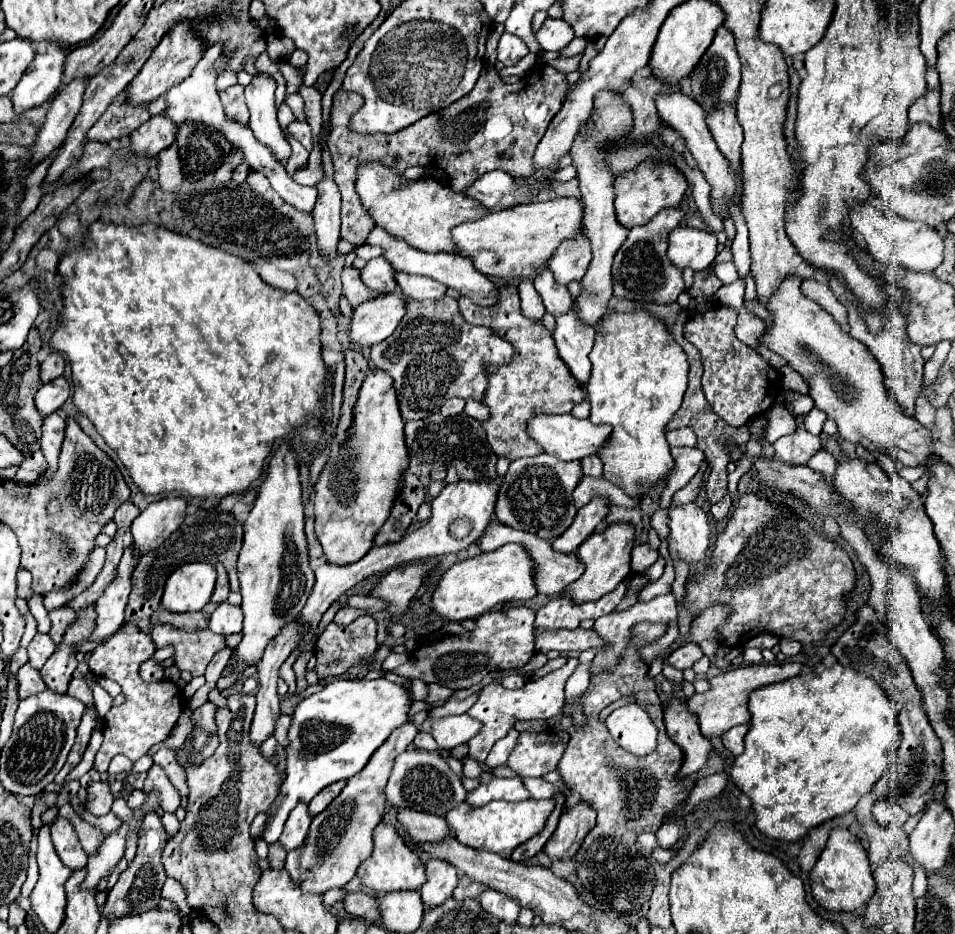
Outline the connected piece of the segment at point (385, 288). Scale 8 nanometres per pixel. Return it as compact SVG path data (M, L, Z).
M374 258L366 262L366 266L360 270L360 278L370 290L376 290L382 294L394 292L394 288L398 286L394 280L392 266L388 264L386 258Z

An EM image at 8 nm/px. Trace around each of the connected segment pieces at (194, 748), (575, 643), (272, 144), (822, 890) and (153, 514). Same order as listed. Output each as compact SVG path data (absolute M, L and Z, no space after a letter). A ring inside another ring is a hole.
M206 702L200 708L192 710L190 716L194 722L194 730L176 752L176 762L184 770L188 766L202 764L218 748L218 726L214 722L214 714L216 714L216 706L212 702Z
M574 628L574 630L560 630L560 632L540 632L536 634L536 652L582 652L582 650L594 650L600 652L606 646L604 638L600 638L594 630Z
M258 74L246 86L246 102L250 108L250 128L258 142L268 146L274 158L282 164L292 154L288 140L284 138L278 120L276 120L276 104L274 104L276 82L268 74Z
M846 828L832 830L824 852L820 854L818 862L810 872L810 888L812 888L814 900L822 908L832 912L852 912L864 906L872 898L876 884L868 862L868 852L862 848L860 840L852 836Z
M164 498L148 504L132 524L136 552L144 554L168 540L168 536L180 526L184 512L186 500L182 498Z

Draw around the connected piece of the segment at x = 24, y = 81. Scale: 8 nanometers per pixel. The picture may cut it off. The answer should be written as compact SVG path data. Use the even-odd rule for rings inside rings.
M50 44L44 54L36 54L32 64L20 78L18 86L10 92L10 100L16 114L42 106L50 100L62 80L64 60L66 54L58 44Z

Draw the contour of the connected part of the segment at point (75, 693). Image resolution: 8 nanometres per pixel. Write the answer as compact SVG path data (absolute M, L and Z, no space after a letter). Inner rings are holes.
M74 678L70 688L68 688L68 696L80 700L84 706L92 706L94 704L94 698L92 698L92 688L84 682L84 680L78 680Z

